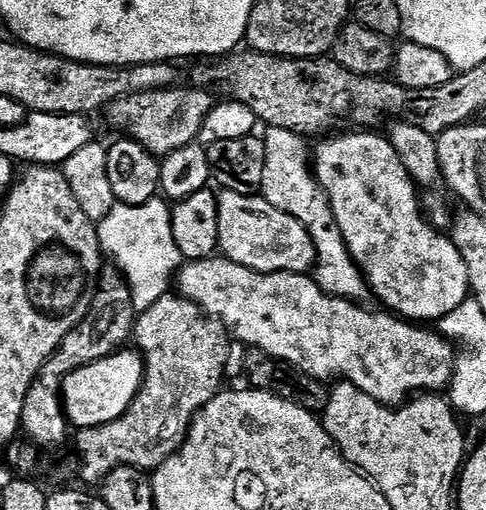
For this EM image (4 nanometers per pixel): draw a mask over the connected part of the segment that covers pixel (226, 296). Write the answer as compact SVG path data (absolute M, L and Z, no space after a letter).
M214 256L201 262L186 261L175 279L175 286L180 297L204 310L210 318L222 322L230 335L236 341L245 343L246 347L267 352L278 362L290 362L312 378L333 378L355 384L359 392L382 402L384 406L396 408L410 396L444 391L453 379L458 351L454 343L436 329L414 324L381 308L364 310L356 301L328 294L317 283L316 277L309 274L264 274L243 268L230 258Z

